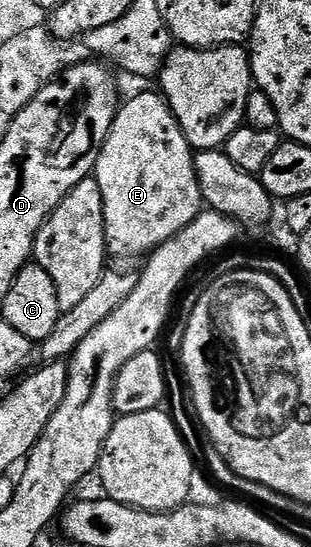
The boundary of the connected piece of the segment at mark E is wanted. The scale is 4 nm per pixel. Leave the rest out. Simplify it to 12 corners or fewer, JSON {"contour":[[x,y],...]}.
{"contour":[[160,92],[118,108],[92,176],[108,256],[202,212],[194,150]]}

